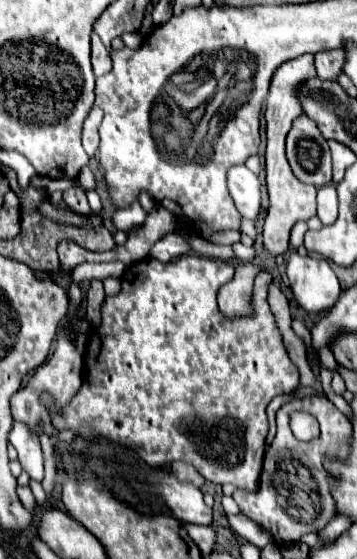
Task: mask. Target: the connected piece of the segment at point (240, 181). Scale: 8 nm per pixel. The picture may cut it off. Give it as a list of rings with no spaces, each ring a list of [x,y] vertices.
[[[233,165],[227,171],[227,187],[239,213],[247,219],[255,219],[261,205],[259,179],[245,165]]]

